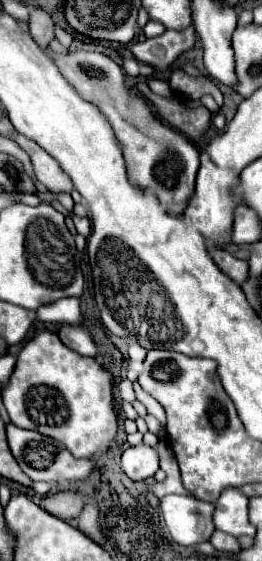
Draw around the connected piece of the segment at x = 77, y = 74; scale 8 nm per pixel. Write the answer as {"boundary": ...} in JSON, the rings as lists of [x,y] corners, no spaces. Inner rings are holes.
{"boundary":[[[51,49],[45,51],[53,55],[57,67],[61,67],[61,73],[81,93],[81,97],[95,103],[109,119],[117,139],[123,145],[123,155],[127,161],[127,177],[133,183],[133,187],[153,191],[169,215],[183,215],[189,199],[195,193],[195,177],[199,169],[199,153],[193,147],[193,143],[185,139],[185,135],[177,135],[173,127],[165,127],[165,123],[155,119],[145,99],[131,95],[127,91],[121,67],[107,55],[91,51],[57,55]],[[85,67],[95,67],[99,75],[89,75]]]}

